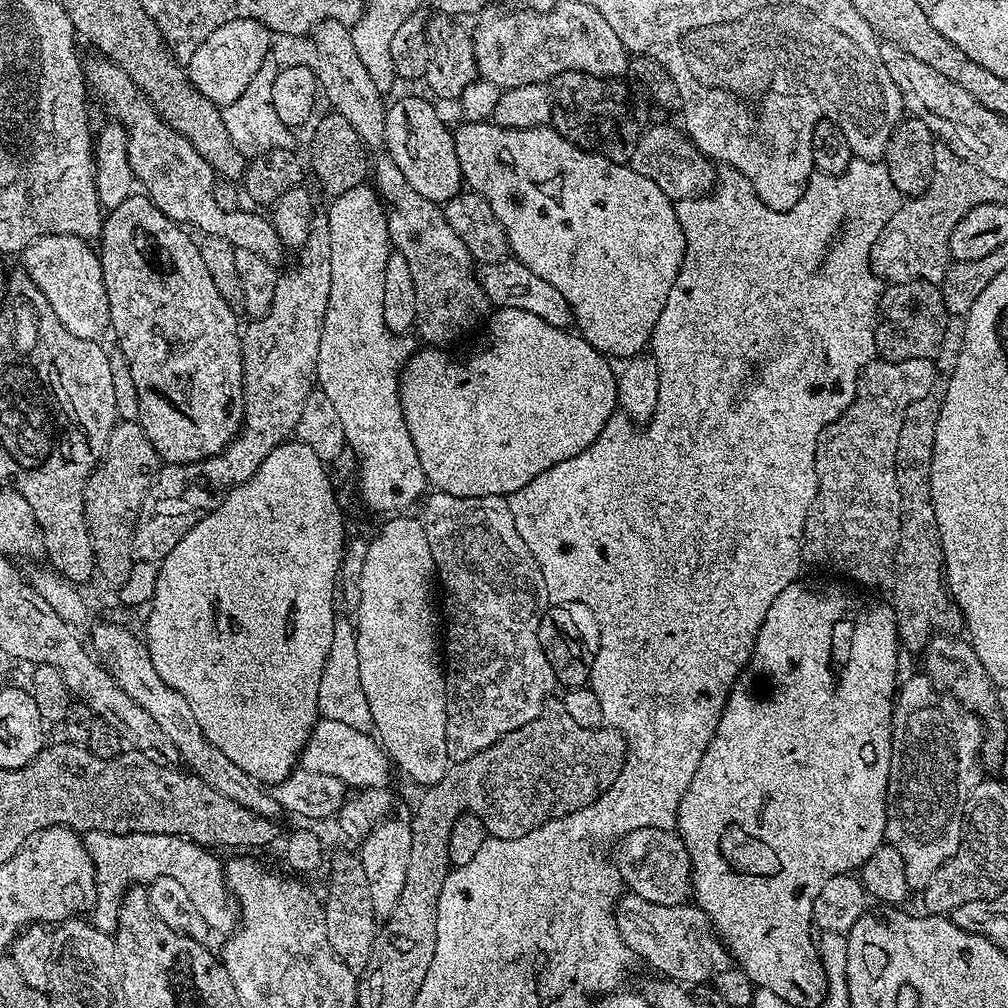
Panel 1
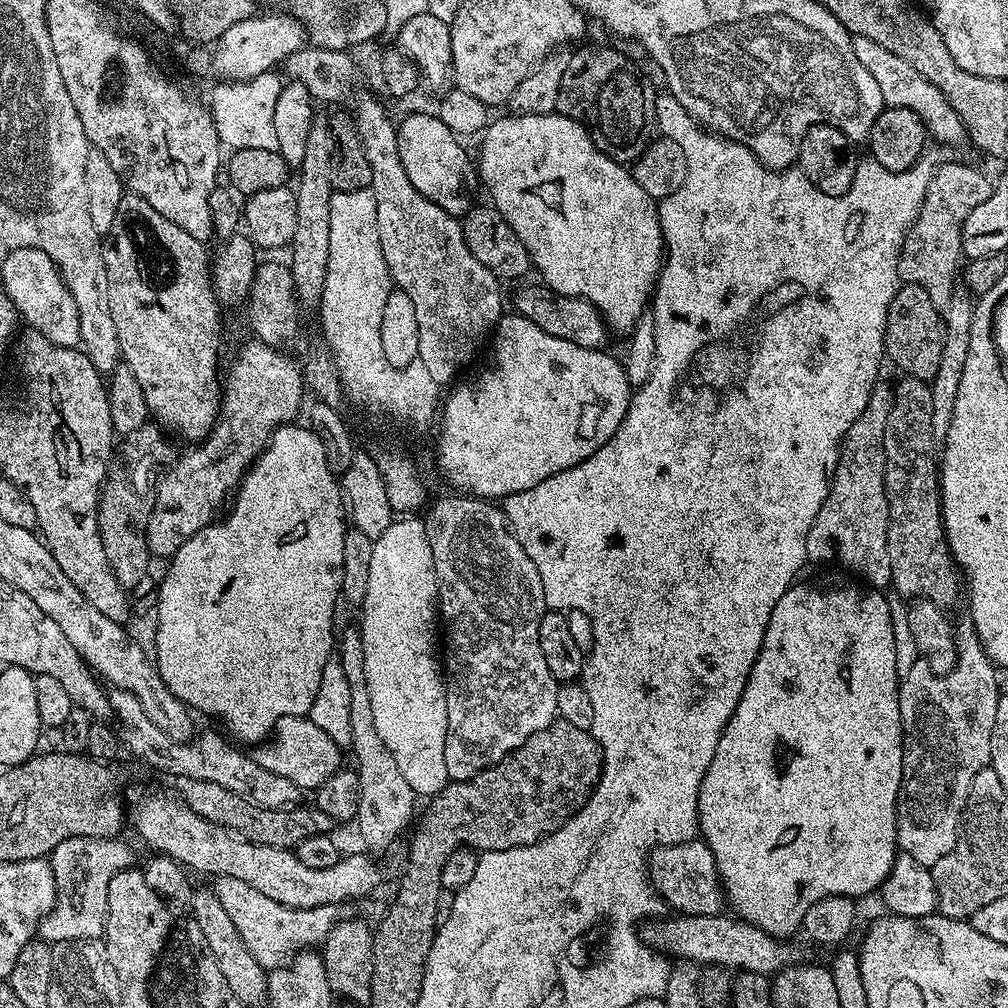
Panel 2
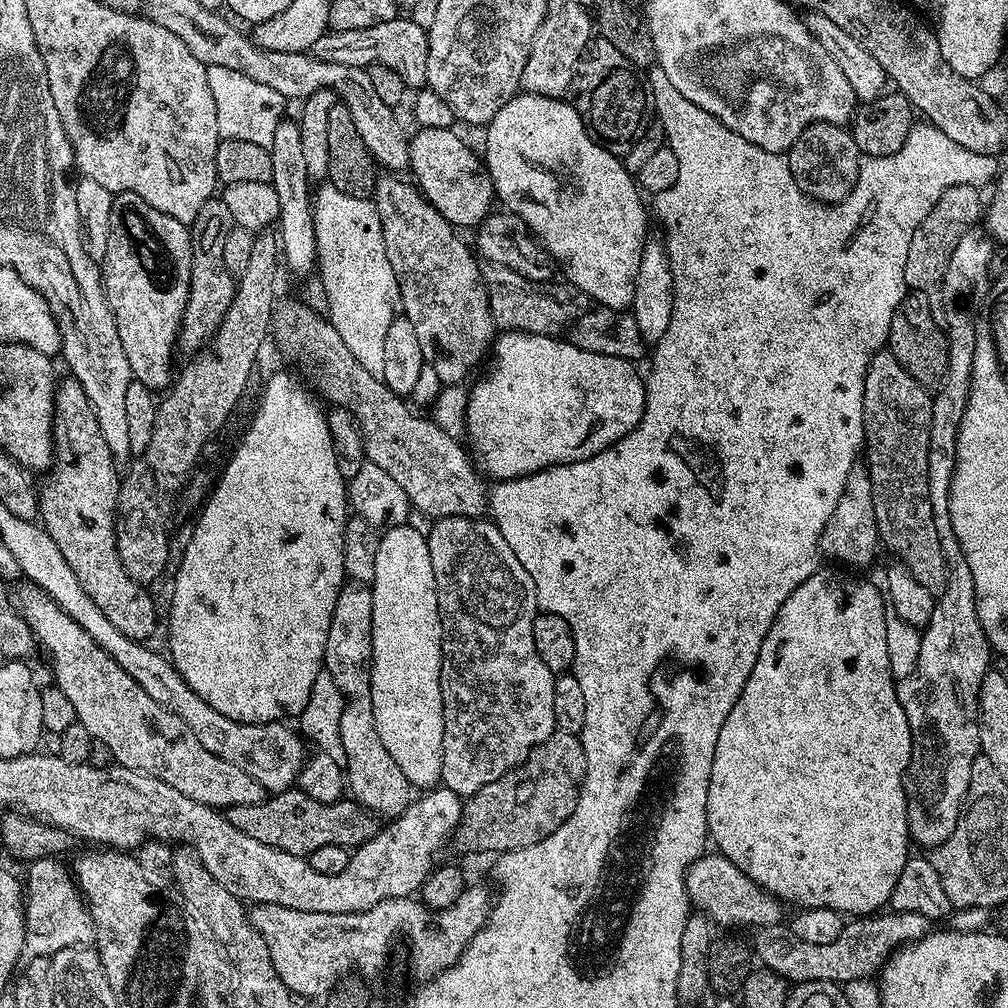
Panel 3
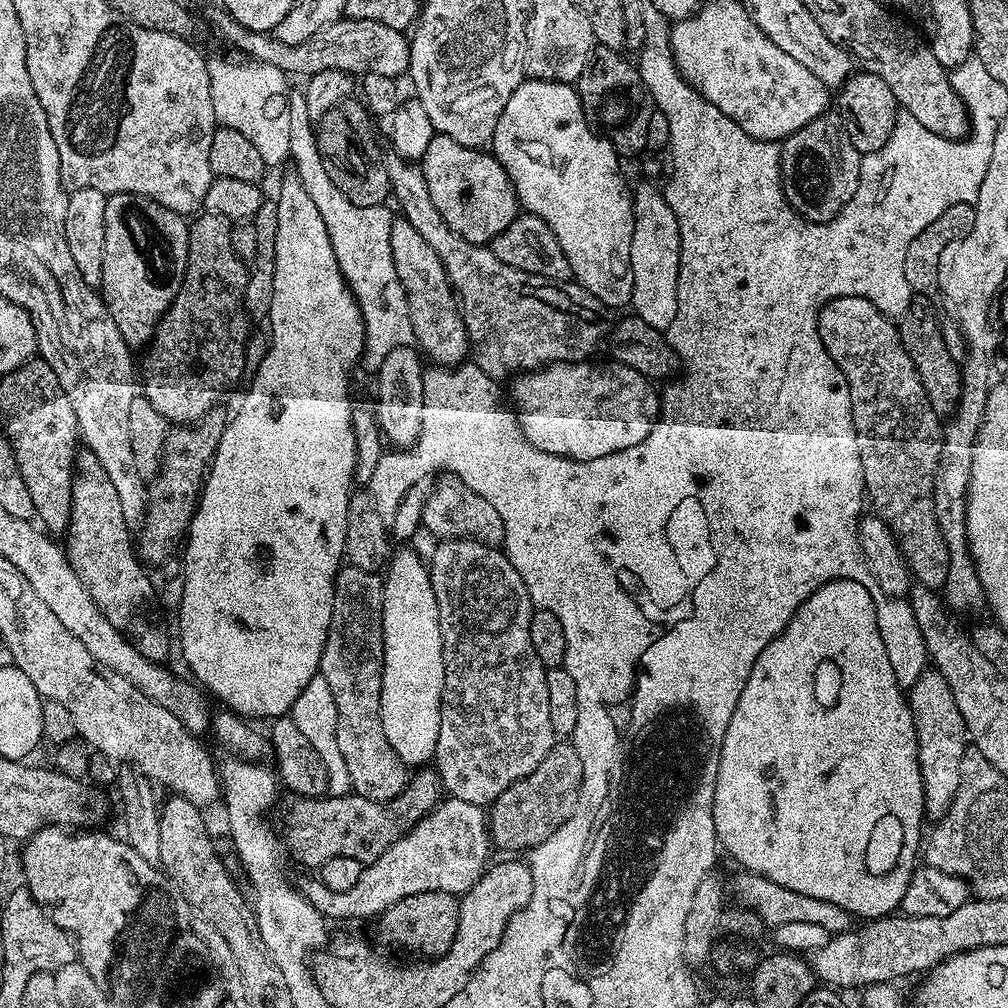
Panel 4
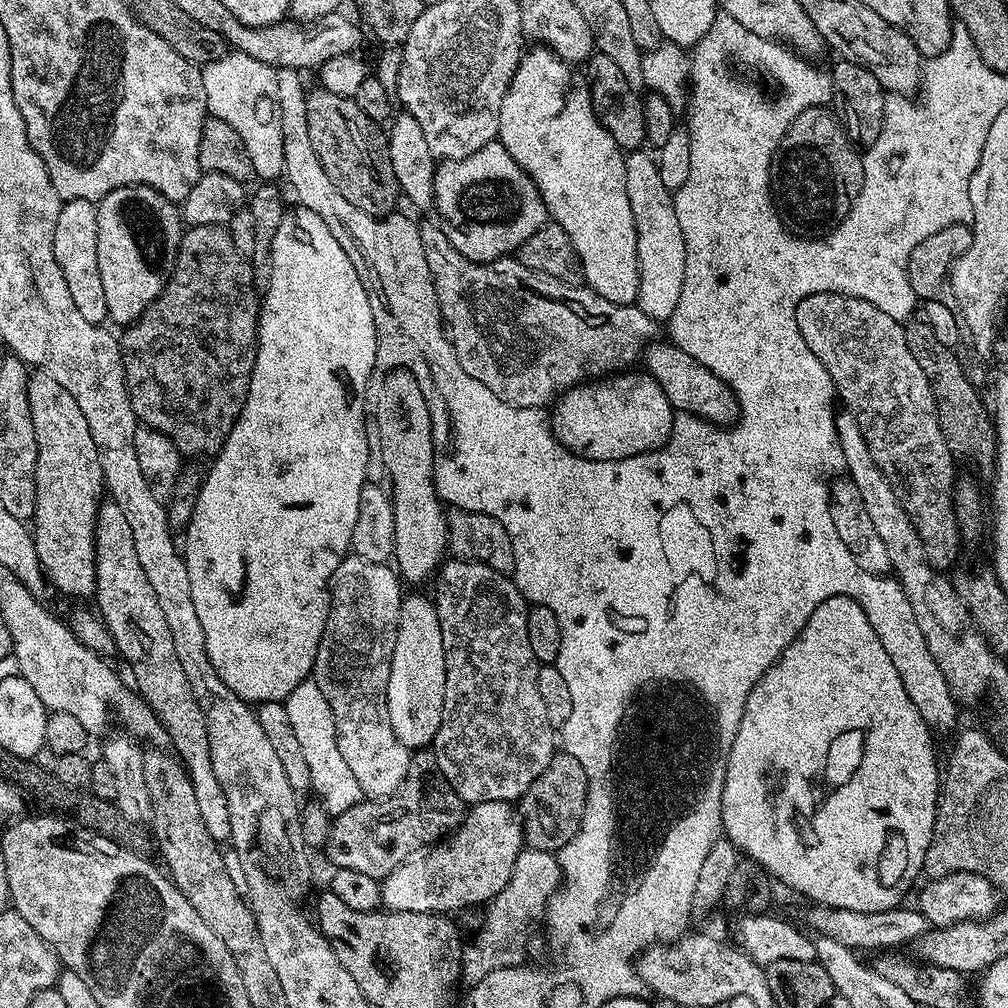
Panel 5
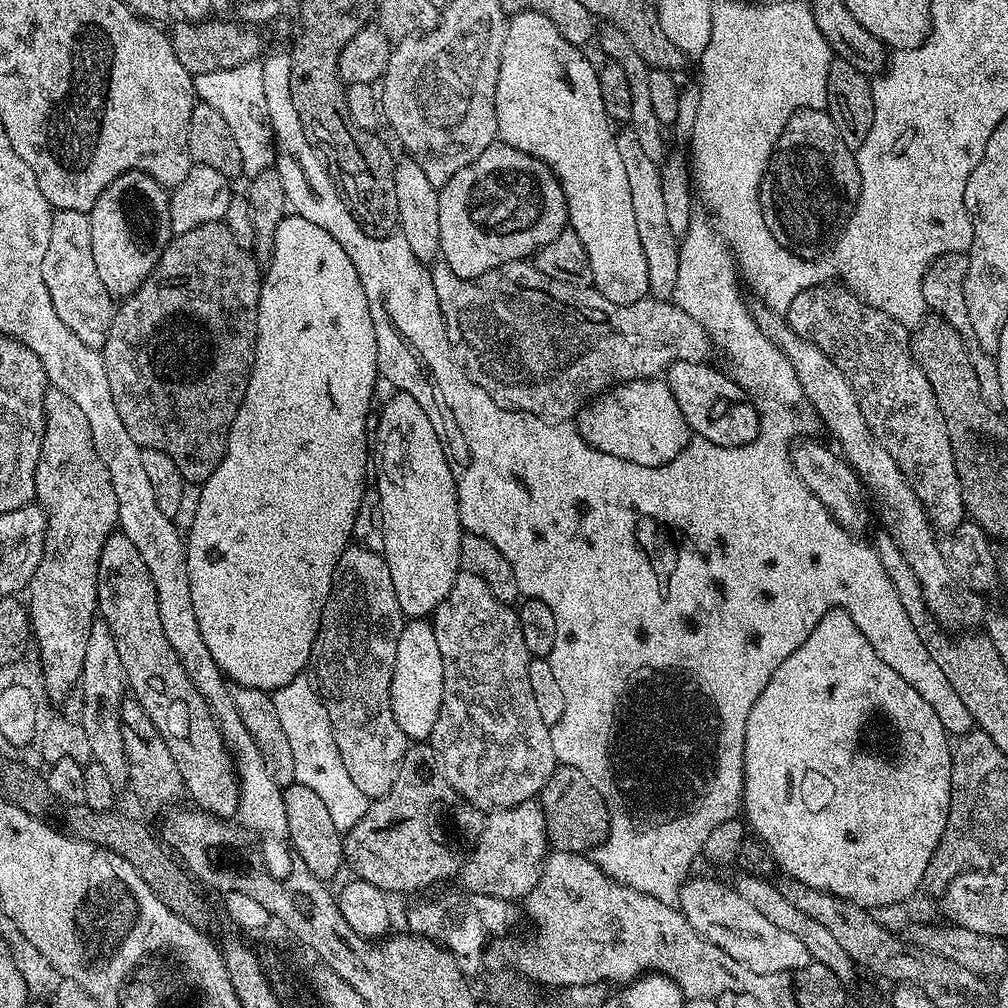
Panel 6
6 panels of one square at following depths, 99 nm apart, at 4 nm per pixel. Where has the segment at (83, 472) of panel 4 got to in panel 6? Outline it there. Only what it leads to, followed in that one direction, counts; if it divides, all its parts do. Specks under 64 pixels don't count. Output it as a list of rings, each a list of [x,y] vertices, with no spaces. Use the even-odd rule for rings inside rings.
[[[122,531],[113,532],[102,550],[96,603],[99,615],[110,626],[110,634],[114,634],[127,687],[142,710],[150,714],[150,722],[158,726],[158,734],[162,734],[166,746],[170,746],[170,754],[174,754],[174,762],[182,770],[187,795],[192,795],[200,803],[197,805],[213,816],[235,817],[240,783],[236,781],[232,755],[216,728],[210,706],[198,694],[194,682],[190,682],[190,674],[182,670],[182,662],[178,662],[178,654],[174,654],[170,642],[166,642],[150,570],[146,570],[146,562],[142,562],[142,554],[138,554],[134,542]]]

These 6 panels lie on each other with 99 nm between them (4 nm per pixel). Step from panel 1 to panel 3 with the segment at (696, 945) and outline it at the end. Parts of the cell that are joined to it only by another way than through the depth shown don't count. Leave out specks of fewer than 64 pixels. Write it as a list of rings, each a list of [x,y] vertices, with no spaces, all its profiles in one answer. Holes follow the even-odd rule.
[[[891,910],[849,919],[844,925],[842,934],[838,934],[834,942],[826,942],[826,946],[818,946],[814,942],[802,942],[802,938],[792,933],[791,927],[788,926],[758,928],[754,932],[756,936],[754,956],[763,967],[778,973],[792,984],[830,982],[843,986],[855,980],[875,977],[897,948],[903,948],[905,944],[920,940],[929,930],[930,921],[922,914]]]

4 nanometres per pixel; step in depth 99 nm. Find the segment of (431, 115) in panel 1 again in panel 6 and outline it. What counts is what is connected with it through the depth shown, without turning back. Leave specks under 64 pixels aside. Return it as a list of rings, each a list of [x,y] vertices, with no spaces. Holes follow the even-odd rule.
[[[503,142],[486,146],[486,150],[482,150],[482,154],[478,154],[478,158],[474,158],[474,162],[470,162],[470,166],[462,166],[462,170],[458,170],[458,174],[454,174],[450,178],[450,182],[446,182],[443,188],[439,189],[438,217],[441,235],[439,255],[442,257],[443,263],[448,264],[450,270],[454,270],[454,274],[458,274],[458,278],[463,280],[477,280],[482,274],[495,272],[498,266],[515,260],[527,261],[529,258],[535,257],[536,251],[542,246],[546,246],[546,242],[554,242],[554,238],[558,238],[558,234],[562,234],[569,227],[566,198],[562,194],[562,186],[556,175],[548,169],[547,164],[543,164],[538,158],[534,158],[530,154],[522,154],[522,150],[514,150],[514,146]]]

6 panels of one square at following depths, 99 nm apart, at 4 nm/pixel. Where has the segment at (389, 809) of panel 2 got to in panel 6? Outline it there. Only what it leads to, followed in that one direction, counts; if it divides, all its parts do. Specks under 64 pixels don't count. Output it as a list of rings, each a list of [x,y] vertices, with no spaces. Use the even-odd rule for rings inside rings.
[[[363,546],[345,548],[336,563],[332,589],[326,598],[318,634],[312,643],[310,679],[326,706],[326,714],[330,714],[334,742],[338,742],[338,754],[342,754],[342,762],[350,778],[358,785],[358,790],[370,798],[385,796],[390,786],[394,786],[394,778],[410,743],[402,726],[394,722],[394,710],[390,702],[398,638],[402,638],[405,623],[406,617],[399,608],[398,595],[394,592],[390,569],[383,555]]]

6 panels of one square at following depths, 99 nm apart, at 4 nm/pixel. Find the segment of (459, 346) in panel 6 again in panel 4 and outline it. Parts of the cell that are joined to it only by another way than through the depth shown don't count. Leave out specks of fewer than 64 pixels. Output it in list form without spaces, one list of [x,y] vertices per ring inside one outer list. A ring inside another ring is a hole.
[[[393,159],[387,161],[391,199],[396,199],[395,207],[398,212],[400,207],[399,215],[408,220],[410,226],[414,226],[414,230],[418,230],[418,234],[422,234],[422,238],[430,242],[434,254],[438,254],[448,275],[448,281],[452,284],[452,291],[456,294],[468,331],[470,356],[475,364],[491,380],[504,382],[504,379],[507,381],[517,374],[537,370],[547,364],[575,364],[587,361],[591,357],[588,355],[595,350],[596,343],[605,339],[610,328],[610,320],[604,317],[604,304],[575,282],[561,282],[514,270],[514,266],[506,266],[506,262],[494,258],[491,247],[471,244],[466,242],[466,238],[454,234],[454,230],[446,226],[442,214],[438,214],[438,209],[430,198],[430,190],[426,190],[423,167],[405,159]]]

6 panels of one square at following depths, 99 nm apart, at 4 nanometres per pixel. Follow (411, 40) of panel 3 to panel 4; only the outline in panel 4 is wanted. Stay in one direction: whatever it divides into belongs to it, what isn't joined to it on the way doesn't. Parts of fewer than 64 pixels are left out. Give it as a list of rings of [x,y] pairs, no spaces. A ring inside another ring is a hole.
[[[213,6],[208,12],[208,20],[240,51],[245,52],[248,60],[257,60],[270,66],[278,66],[289,77],[307,78],[319,74],[321,70],[342,70],[353,78],[370,74],[386,74],[393,78],[403,77],[410,62],[410,40],[404,32],[390,30],[390,26],[382,26],[382,22],[369,20],[350,20],[341,18],[330,26],[318,30],[314,38],[306,38],[306,42],[287,44],[278,42],[275,35],[267,32],[251,32],[243,28],[224,8]]]

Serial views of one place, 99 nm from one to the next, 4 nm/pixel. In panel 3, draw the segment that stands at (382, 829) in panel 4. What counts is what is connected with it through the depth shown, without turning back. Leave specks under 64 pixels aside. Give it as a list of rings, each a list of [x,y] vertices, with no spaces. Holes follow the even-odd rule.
[[[299,790],[277,792],[269,795],[261,804],[230,806],[226,809],[226,815],[229,822],[238,826],[238,830],[242,830],[242,834],[255,838],[257,842],[266,842],[266,846],[286,850],[286,854],[305,858],[321,846],[342,846],[349,850],[355,850],[370,838],[374,838],[378,831],[377,817],[362,805],[357,804],[355,800],[341,798],[334,802],[314,802],[314,798],[310,798],[305,792]]]

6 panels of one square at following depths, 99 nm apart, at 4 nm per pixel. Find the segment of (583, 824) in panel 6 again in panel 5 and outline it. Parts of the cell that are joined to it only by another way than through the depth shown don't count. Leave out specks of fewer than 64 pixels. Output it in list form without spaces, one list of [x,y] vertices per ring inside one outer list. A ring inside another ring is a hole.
[[[560,750],[548,763],[548,768],[530,782],[530,786],[520,795],[518,815],[520,827],[524,830],[524,843],[527,847],[543,852],[555,853],[580,829],[580,823],[586,810],[588,779],[582,762],[574,754]]]

